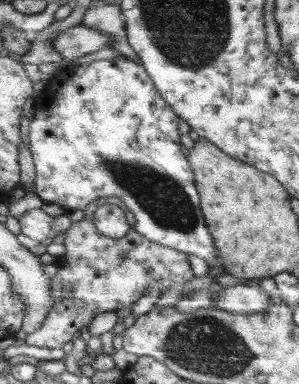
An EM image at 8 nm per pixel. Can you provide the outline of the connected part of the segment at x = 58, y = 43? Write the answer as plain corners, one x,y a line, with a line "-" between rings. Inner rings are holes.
79,24
69,31
60,33
58,38
55,38
54,46
68,61
72,61
99,49
110,47
112,42
113,37
108,33

